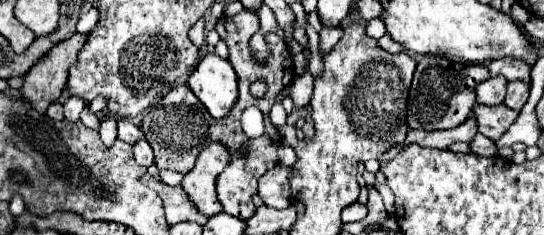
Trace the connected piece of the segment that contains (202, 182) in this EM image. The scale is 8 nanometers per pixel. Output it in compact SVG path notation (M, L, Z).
M210 143L198 155L194 169L190 169L182 179L184 193L190 197L190 201L194 201L198 211L206 217L218 215L222 211L214 183L228 163L230 163L228 149L222 143Z

